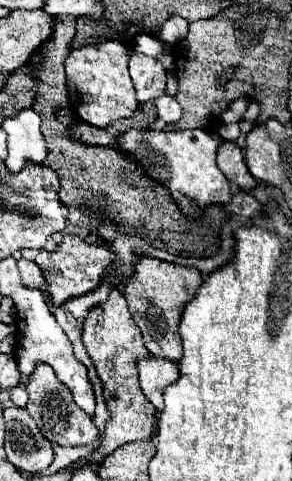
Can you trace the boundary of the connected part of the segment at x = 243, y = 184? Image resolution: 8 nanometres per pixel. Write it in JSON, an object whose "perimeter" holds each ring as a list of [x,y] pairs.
{"perimeter":[[[223,142],[223,146],[219,146],[217,166],[227,176],[227,180],[231,182],[231,186],[235,190],[251,192],[257,186],[255,178],[247,170],[243,150],[239,146],[235,146],[235,142]]]}

